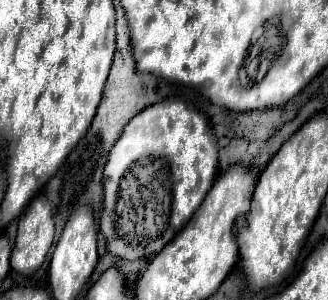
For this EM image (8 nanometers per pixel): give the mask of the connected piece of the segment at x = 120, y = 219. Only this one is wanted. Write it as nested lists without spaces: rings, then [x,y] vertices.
[[[166,98],[142,110],[138,118],[126,126],[104,166],[104,210],[100,216],[100,232],[106,236],[108,252],[124,260],[140,260],[158,254],[202,204],[216,178],[216,166],[218,144],[208,118],[202,112],[174,98]]]

